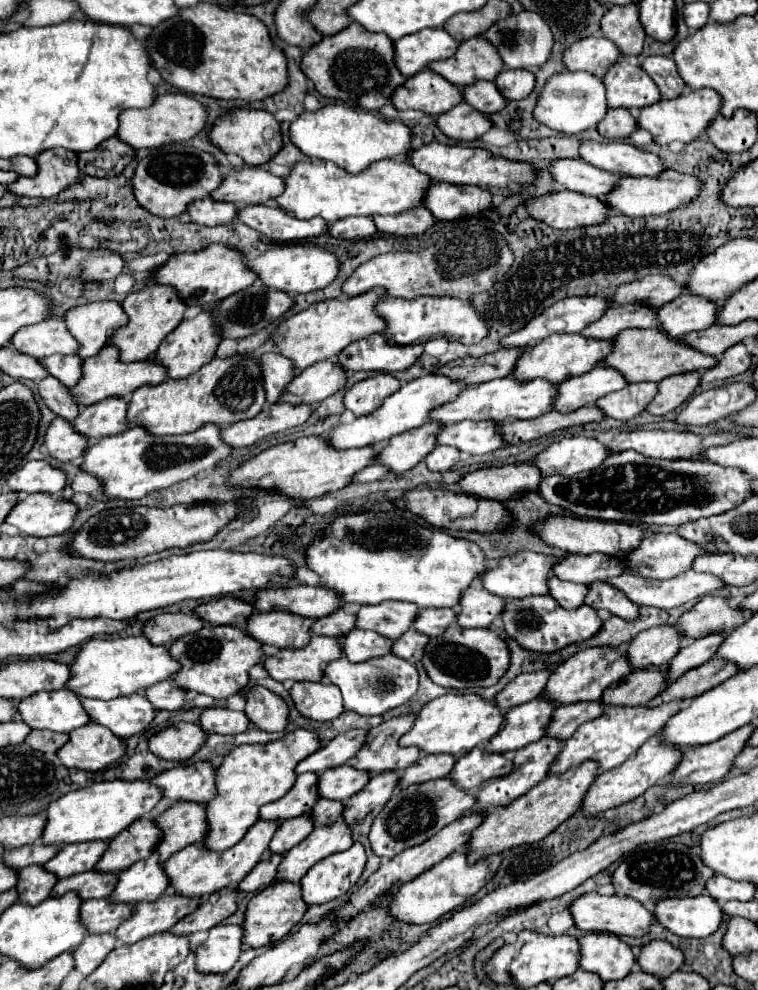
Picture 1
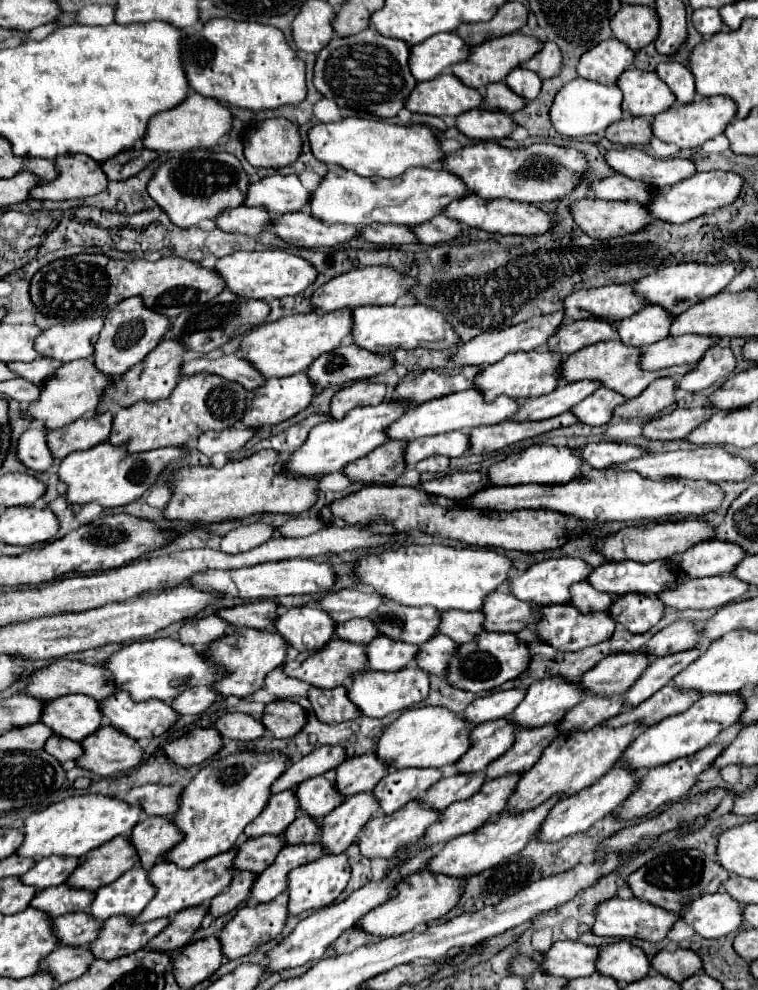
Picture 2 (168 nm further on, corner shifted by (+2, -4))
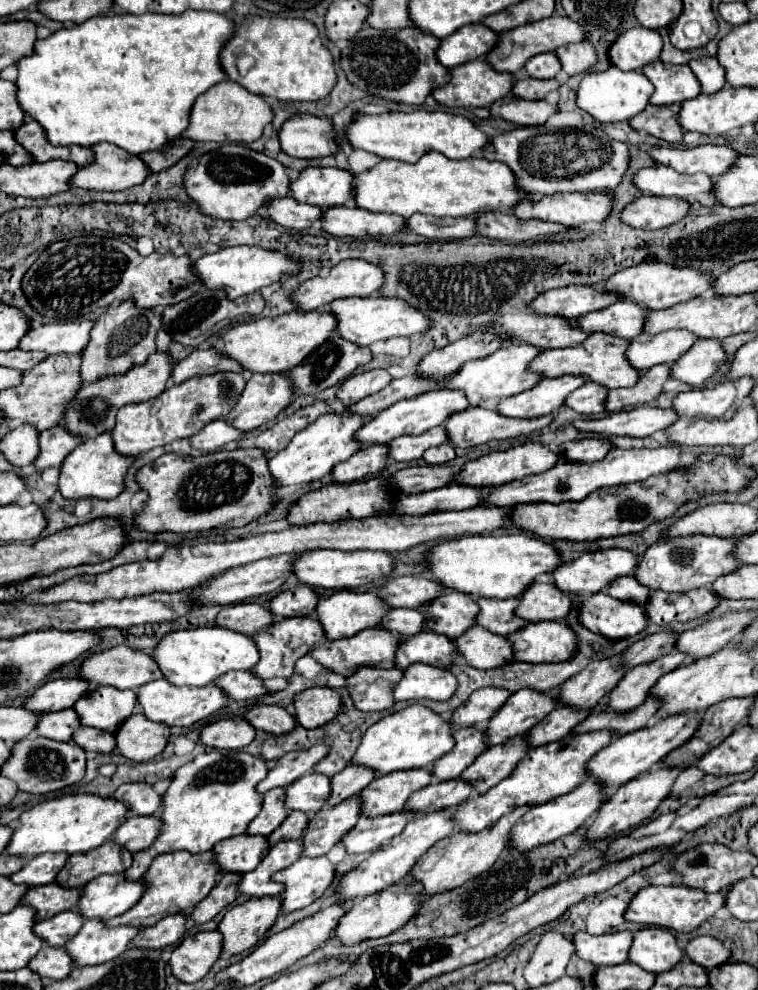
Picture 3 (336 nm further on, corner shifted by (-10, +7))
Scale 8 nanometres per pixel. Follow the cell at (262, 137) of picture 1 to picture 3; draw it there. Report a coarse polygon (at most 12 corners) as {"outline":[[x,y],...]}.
{"outline":[[293,115],[279,131],[283,153],[301,159],[337,149],[331,121]]}

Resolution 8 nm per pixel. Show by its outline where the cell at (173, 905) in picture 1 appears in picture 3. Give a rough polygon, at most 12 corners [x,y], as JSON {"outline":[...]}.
{"outline":[[89,919],[65,947],[77,965],[123,955],[143,927]]}

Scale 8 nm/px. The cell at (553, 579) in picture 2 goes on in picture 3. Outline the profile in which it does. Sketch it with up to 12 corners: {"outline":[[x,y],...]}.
{"outline":[[597,549],[551,575],[563,593],[597,593],[637,555]]}

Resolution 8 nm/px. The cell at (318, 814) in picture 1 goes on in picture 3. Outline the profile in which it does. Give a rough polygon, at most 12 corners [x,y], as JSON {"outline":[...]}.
{"outline":[[289,811],[287,821],[269,835],[271,845],[303,839],[307,813]]}

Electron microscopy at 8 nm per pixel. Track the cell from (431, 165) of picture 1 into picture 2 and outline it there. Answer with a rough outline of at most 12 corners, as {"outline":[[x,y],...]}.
{"outline":[[477,142],[445,156],[483,200],[551,204],[589,164],[549,142]]}

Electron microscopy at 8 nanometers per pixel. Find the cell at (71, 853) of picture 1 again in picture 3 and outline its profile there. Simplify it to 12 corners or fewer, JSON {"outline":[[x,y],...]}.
{"outline":[[43,853],[11,875],[29,887],[55,881],[67,853]]}

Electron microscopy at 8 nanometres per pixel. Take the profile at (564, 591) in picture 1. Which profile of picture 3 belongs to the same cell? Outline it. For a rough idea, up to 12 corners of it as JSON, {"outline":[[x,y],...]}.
{"outline":[[617,577],[607,587],[615,599],[645,605],[649,589],[635,577]]}

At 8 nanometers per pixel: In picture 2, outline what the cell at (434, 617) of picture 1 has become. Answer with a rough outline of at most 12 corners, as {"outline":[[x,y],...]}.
{"outline":[[447,610],[439,632],[467,644],[485,632],[485,614]]}

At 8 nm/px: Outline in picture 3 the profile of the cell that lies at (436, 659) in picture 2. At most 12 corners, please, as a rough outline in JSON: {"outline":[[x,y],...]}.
{"outline":[[479,629],[453,643],[467,665],[493,669],[511,661],[507,639]]}

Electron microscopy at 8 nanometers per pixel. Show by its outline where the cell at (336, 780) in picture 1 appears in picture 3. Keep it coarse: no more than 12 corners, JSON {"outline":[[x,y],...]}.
{"outline":[[323,773],[287,787],[287,807],[317,813],[331,795]]}

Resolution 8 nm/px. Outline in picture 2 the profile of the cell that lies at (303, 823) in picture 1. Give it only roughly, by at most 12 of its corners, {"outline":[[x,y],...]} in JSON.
{"outline":[[283,834],[235,844],[237,872],[261,874],[283,848]]}

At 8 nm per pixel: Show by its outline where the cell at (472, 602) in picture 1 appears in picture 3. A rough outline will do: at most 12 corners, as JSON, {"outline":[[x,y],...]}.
{"outline":[[533,583],[515,613],[529,621],[559,621],[571,599],[551,583]]}

